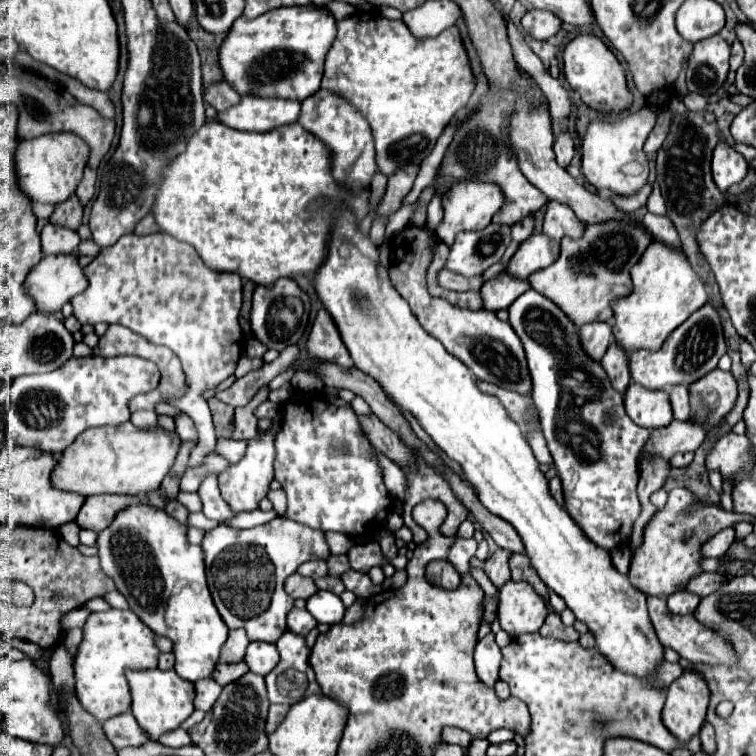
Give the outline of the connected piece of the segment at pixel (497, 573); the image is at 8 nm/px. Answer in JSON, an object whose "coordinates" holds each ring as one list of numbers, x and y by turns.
{"coordinates":[[498,547,486,561,480,561,477,558,472,558,470,565,473,567,480,567,488,573,490,581,498,587,504,585,504,581,510,579,510,569,508,569,508,559,510,559,510,551]]}

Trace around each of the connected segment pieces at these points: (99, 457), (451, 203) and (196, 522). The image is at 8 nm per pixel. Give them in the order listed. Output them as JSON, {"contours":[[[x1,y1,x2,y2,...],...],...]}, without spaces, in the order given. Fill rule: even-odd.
{"contours":[[[132,423,118,427,92,427,76,437,76,441,66,447,52,469,50,483,56,489,80,493,82,497,100,495,100,493,120,493,144,497,156,491,168,475,176,453,180,447,180,437,168,433,162,427,154,431,136,429]],[[464,181,464,183,456,183,450,191,446,191,442,195,442,209,444,209,444,217,440,227,436,229,436,235,442,243,446,243,448,247,452,247,454,237,460,231,480,231,484,229,492,215,502,207,504,203,504,195,500,193,500,189,496,189,496,185,488,185,482,181]],[[203,512,189,513,188,526,196,527,207,532,218,526,216,521,208,519]]]}

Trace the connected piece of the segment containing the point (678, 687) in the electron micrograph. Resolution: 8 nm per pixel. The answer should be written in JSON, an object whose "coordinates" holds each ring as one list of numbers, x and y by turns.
{"coordinates":[[684,669,684,673,668,687,662,721,670,733,684,743,700,731,706,719,708,701,710,693,702,675,698,671]]}

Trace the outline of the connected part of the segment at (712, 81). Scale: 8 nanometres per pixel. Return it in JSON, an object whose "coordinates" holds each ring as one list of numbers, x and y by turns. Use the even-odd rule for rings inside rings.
{"coordinates":[[720,35,698,41,692,49,686,69,688,91,700,93,704,97,714,95,726,81,728,59,730,45]]}

